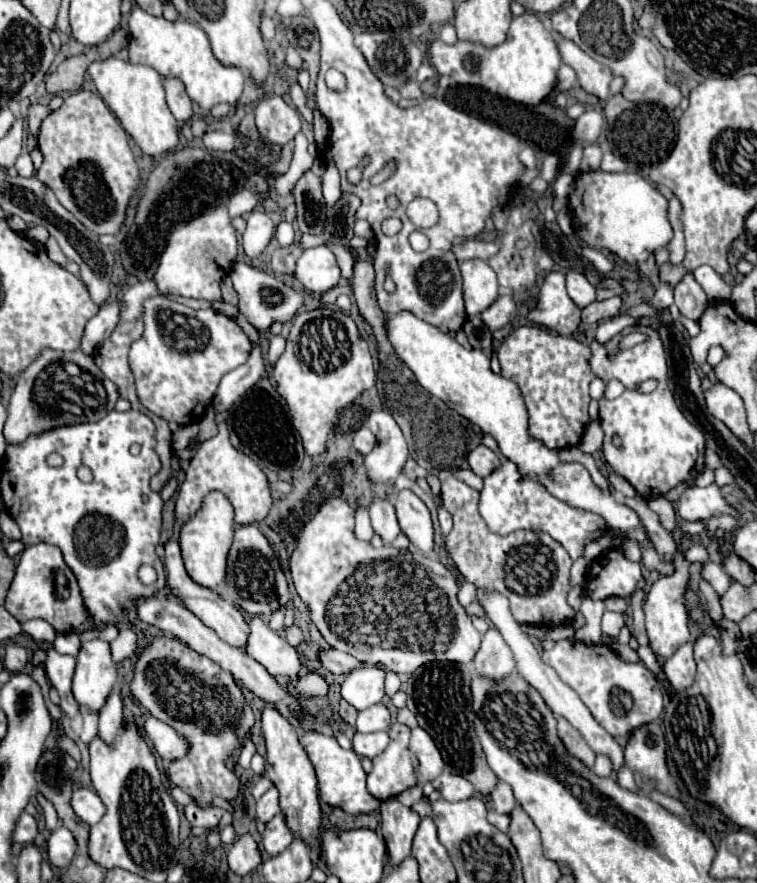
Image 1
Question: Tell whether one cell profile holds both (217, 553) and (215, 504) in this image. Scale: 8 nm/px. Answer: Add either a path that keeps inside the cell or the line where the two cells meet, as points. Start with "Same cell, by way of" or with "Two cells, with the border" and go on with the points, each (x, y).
Same cell, by way of (210, 529)

